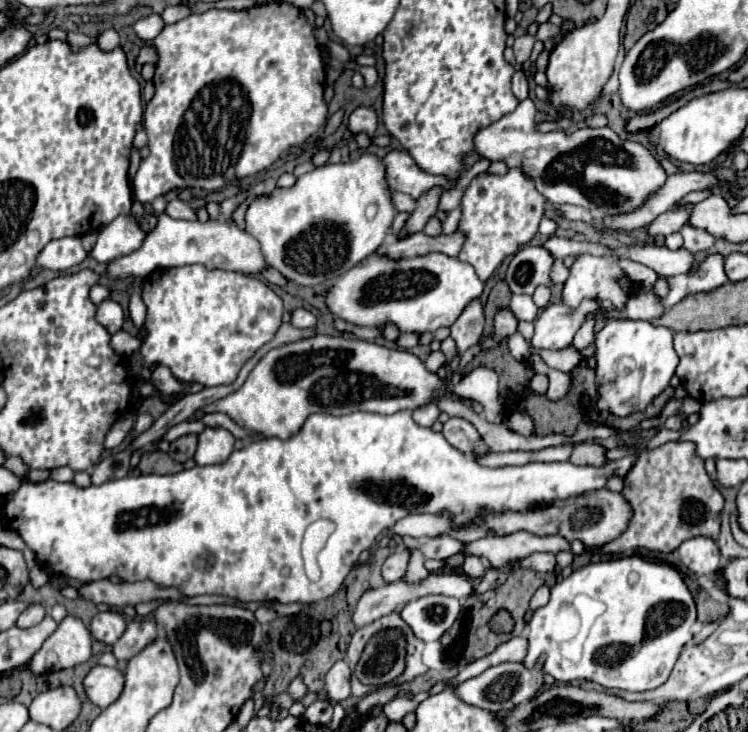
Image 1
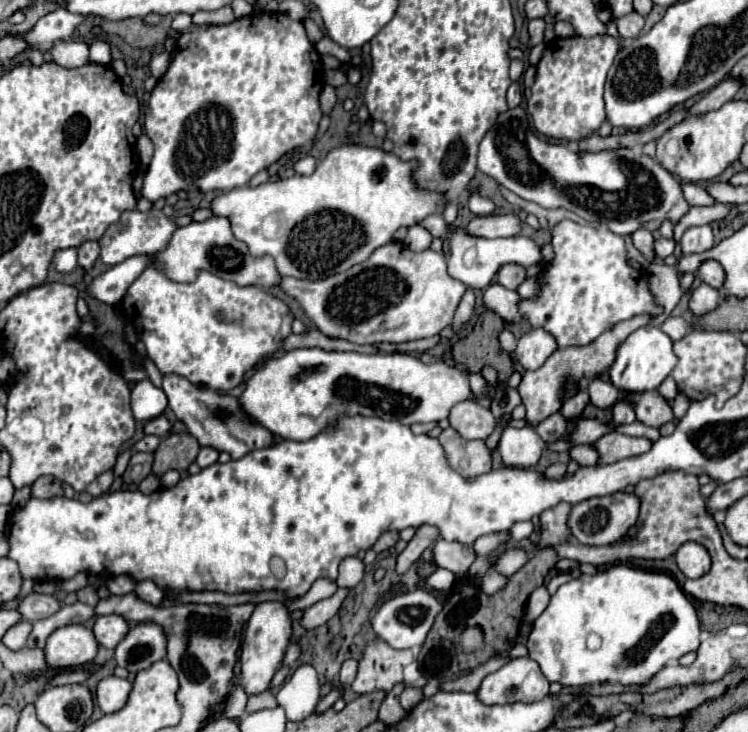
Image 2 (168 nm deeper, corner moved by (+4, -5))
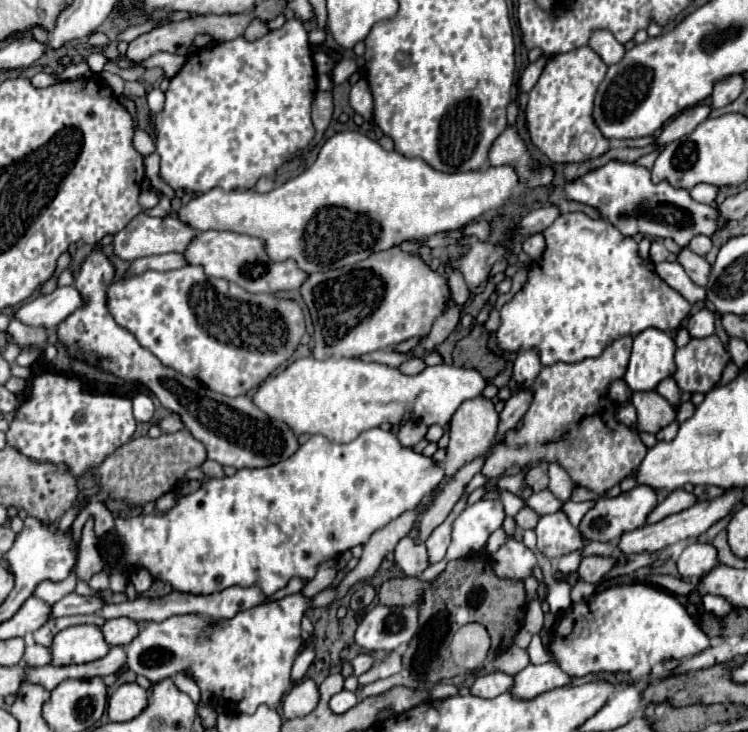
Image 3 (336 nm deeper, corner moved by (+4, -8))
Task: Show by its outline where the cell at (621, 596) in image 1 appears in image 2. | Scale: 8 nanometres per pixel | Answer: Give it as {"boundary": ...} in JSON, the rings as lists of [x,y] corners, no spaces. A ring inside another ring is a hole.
{"boundary":[[[612,565],[606,571],[600,571],[598,575],[582,575],[578,579],[572,579],[570,583],[564,583],[550,599],[550,605],[546,607],[546,611],[534,621],[534,629],[530,633],[528,639],[528,651],[530,657],[540,665],[544,677],[552,683],[558,681],[562,685],[592,685],[592,683],[622,683],[622,685],[644,685],[648,683],[664,665],[668,659],[680,659],[682,655],[696,651],[700,647],[700,623],[698,623],[698,615],[694,605],[686,599],[684,591],[678,587],[678,583],[666,575],[666,573],[652,573],[652,571],[642,571],[642,569],[634,569],[628,565]]]}

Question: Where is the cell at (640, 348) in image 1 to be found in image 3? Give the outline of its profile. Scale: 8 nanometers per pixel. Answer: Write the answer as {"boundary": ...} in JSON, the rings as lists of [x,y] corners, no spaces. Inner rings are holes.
{"boundary":[[[648,328],[634,336],[634,346],[624,374],[624,382],[632,392],[654,390],[664,378],[676,372],[676,344],[670,334]]]}

